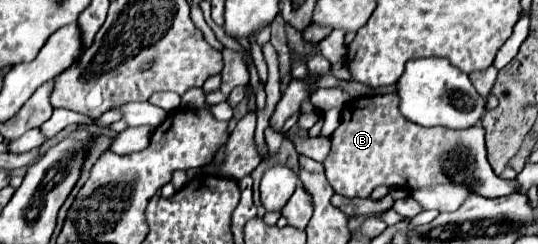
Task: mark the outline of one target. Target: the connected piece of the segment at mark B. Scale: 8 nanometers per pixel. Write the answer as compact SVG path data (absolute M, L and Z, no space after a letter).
M373 95L349 101L341 111L341 123L331 135L333 149L323 161L325 175L335 193L345 197L369 197L379 185L421 189L443 183L481 181L477 193L483 197L503 197L517 191L515 181L497 177L487 161L483 127L445 129L421 127L399 113L397 95Z

